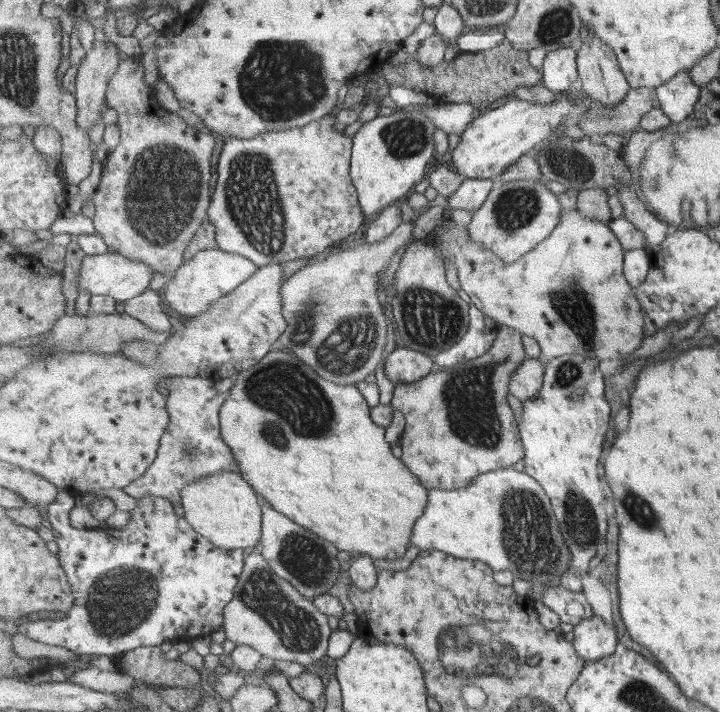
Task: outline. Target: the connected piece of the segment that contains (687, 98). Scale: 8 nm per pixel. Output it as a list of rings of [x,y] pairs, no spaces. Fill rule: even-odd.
[[[687,70],[683,71],[655,90],[659,106],[670,123],[681,122],[690,112],[694,112],[693,106],[699,96],[700,88],[691,83]]]

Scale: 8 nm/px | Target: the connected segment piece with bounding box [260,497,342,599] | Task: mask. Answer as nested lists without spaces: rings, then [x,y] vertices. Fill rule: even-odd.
[[[261,497],[260,502],[263,507],[260,554],[267,560],[269,567],[281,575],[281,578],[291,582],[301,594],[309,599],[329,593],[333,584],[337,584],[341,576],[341,560],[337,558],[339,548],[333,542],[321,539],[311,530],[306,530],[286,515],[274,510],[266,499]]]

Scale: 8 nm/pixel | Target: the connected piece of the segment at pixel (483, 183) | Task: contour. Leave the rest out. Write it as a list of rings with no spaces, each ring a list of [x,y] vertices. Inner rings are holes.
[[[462,179],[461,185],[448,197],[449,209],[461,209],[474,213],[484,205],[493,190],[493,180]]]

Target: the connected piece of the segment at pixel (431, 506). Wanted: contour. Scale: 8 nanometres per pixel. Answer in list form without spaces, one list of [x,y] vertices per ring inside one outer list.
[[[513,467],[480,474],[463,488],[429,489],[424,514],[414,522],[411,546],[417,546],[422,553],[435,550],[453,558],[479,560],[491,565],[495,571],[509,570],[515,578],[530,583],[553,583],[553,586],[557,586],[563,572],[571,569],[569,546],[563,538],[563,532],[544,487],[525,470],[519,472]]]

